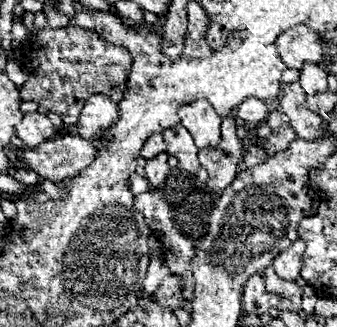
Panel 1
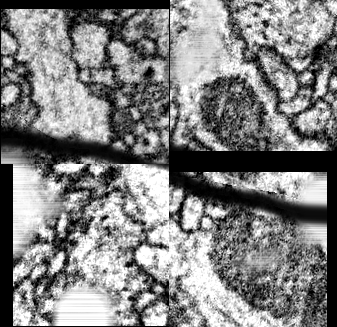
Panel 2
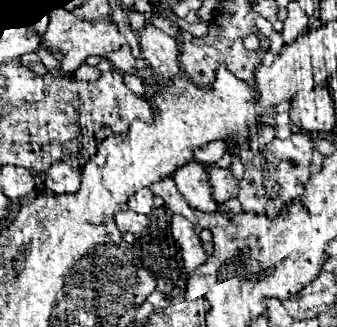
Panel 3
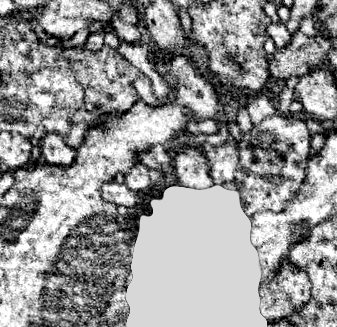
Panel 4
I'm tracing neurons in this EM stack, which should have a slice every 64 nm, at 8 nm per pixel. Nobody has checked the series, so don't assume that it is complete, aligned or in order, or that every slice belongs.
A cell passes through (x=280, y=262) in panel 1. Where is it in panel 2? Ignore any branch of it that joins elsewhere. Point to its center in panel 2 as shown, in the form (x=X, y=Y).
(x=281, y=77)

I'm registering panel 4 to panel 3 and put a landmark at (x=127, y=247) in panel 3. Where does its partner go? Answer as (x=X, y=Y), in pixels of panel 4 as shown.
(x=121, y=219)

